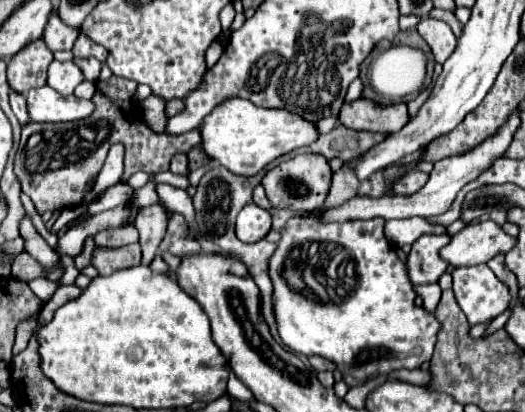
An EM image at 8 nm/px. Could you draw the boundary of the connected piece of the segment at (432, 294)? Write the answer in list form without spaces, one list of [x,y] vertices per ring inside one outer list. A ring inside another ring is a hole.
[[[435,283],[435,285],[419,285],[419,287],[413,287],[417,291],[417,295],[423,297],[423,305],[427,309],[435,309],[437,303],[439,303],[439,297],[441,297],[441,287]]]

